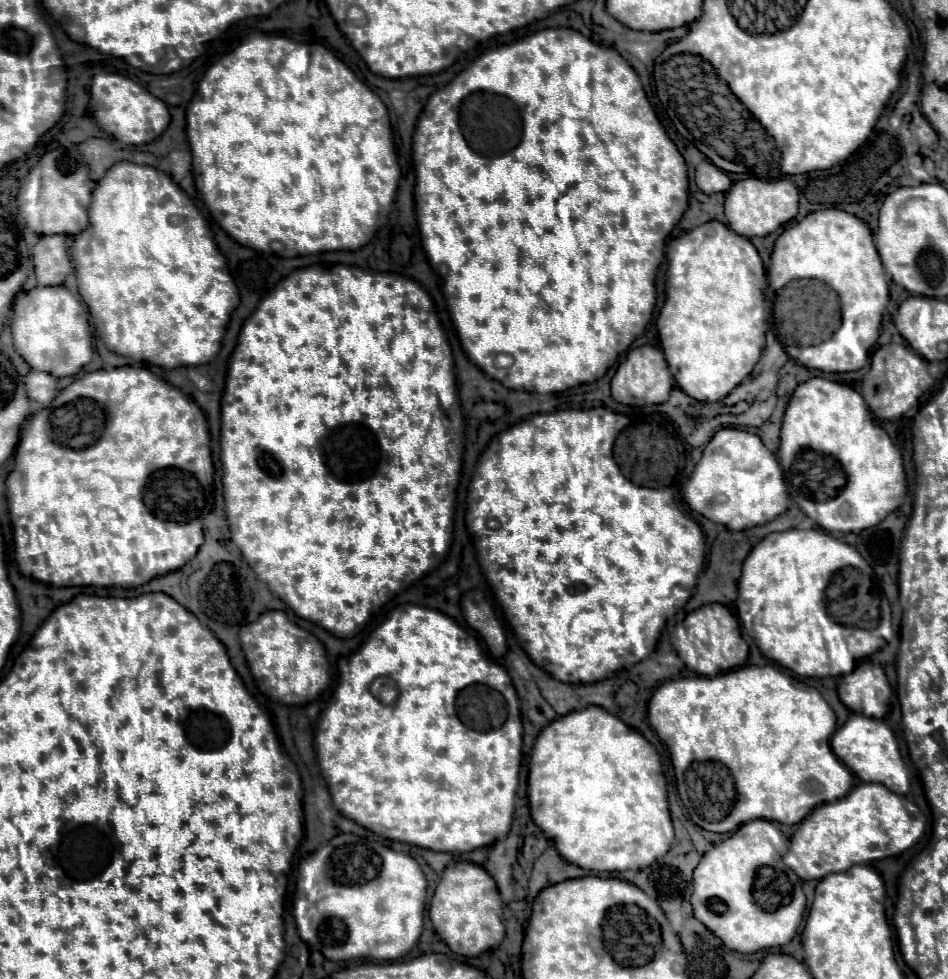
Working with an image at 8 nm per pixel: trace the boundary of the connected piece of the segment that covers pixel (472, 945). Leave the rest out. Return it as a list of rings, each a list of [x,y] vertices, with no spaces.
[[[456,862],[444,870],[430,904],[430,920],[452,952],[474,958],[496,948],[504,938],[504,922],[500,916],[502,900],[496,882],[484,872],[484,868],[468,862]]]

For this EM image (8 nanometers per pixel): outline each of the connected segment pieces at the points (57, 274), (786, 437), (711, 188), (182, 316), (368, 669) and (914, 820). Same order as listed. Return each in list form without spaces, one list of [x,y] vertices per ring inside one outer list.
[[[42,236],[32,250],[32,262],[38,286],[60,286],[72,272],[64,236]]]
[[[812,378],[800,384],[788,402],[780,430],[778,460],[792,500],[828,532],[860,532],[882,522],[894,512],[906,494],[906,474],[902,456],[884,428],[878,426],[864,398],[851,386]]]
[[[702,162],[696,166],[696,184],[704,194],[716,194],[716,192],[728,192],[732,186],[732,180],[726,172],[716,168],[710,162]]]
[[[118,162],[96,184],[96,188],[92,192],[92,204],[88,208],[88,216],[90,216],[90,226],[76,236],[76,242],[72,246],[72,260],[74,260],[74,268],[76,268],[76,280],[78,280],[80,296],[88,304],[92,324],[96,326],[96,332],[104,340],[106,348],[120,354],[120,356],[140,360],[140,362],[152,364],[152,366],[162,366],[162,368],[168,368],[168,370],[178,368],[178,366],[208,364],[220,350],[220,340],[226,332],[226,324],[230,320],[230,314],[234,312],[234,308],[240,302],[240,296],[238,296],[238,288],[236,288],[236,284],[234,284],[234,280],[228,272],[226,258],[222,256],[222,252],[214,244],[212,232],[210,232],[206,220],[200,216],[200,212],[196,210],[194,202],[186,196],[186,192],[176,182],[172,182],[170,176],[166,176],[164,172],[160,172],[152,166],[140,166],[140,164],[132,164],[132,162]]]
[[[404,604],[404,606],[398,606],[390,614],[390,618],[372,632],[358,652],[354,652],[348,658],[342,658],[338,662],[338,668],[340,668],[340,684],[334,691],[326,710],[322,712],[318,730],[316,730],[318,762],[338,812],[382,838],[414,844],[434,852],[472,852],[476,848],[494,844],[496,840],[504,840],[512,824],[520,758],[522,758],[520,704],[518,704],[510,676],[500,664],[496,664],[482,652],[478,640],[468,632],[464,632],[450,616],[442,612],[414,606],[414,604]]]
[[[858,784],[844,798],[816,806],[792,836],[784,864],[802,880],[820,880],[832,872],[846,872],[854,864],[898,856],[920,840],[926,816],[916,804],[882,784]]]

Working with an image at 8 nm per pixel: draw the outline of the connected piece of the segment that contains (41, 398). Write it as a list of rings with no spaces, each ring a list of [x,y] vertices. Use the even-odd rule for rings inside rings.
[[[32,370],[28,376],[24,376],[28,398],[42,404],[42,406],[48,406],[54,400],[54,396],[58,392],[56,382],[58,380],[46,372],[34,372]]]

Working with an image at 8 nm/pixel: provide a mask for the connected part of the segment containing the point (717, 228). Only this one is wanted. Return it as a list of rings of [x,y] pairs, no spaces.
[[[718,220],[672,239],[666,256],[666,304],[656,320],[664,356],[672,376],[688,396],[698,402],[718,402],[752,372],[764,348],[764,334],[770,317],[765,313],[765,296],[760,290],[767,284],[763,262],[748,238],[736,236],[736,232],[728,230]]]

